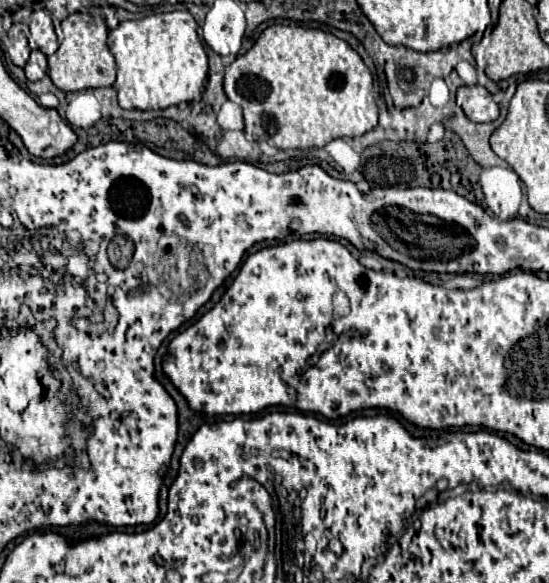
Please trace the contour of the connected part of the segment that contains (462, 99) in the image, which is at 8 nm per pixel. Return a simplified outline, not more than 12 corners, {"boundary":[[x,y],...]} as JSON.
{"boundary":[[480,84],[460,86],[456,102],[474,122],[492,122],[500,108]]}

